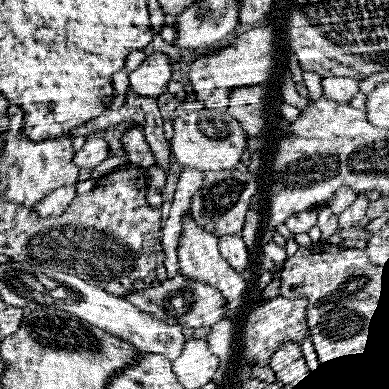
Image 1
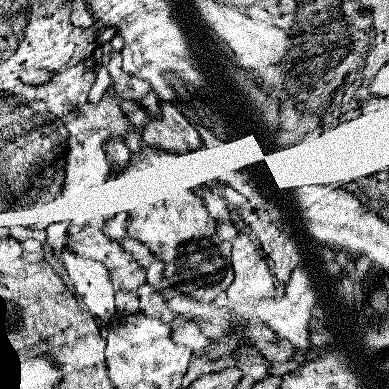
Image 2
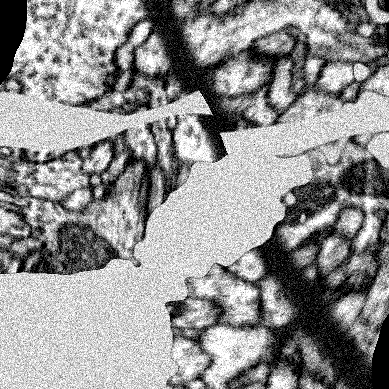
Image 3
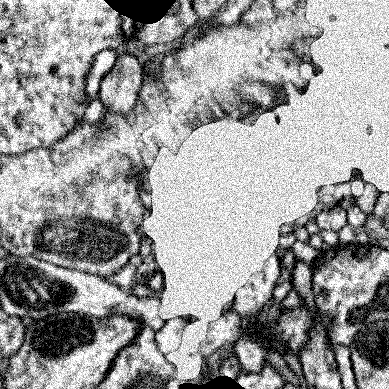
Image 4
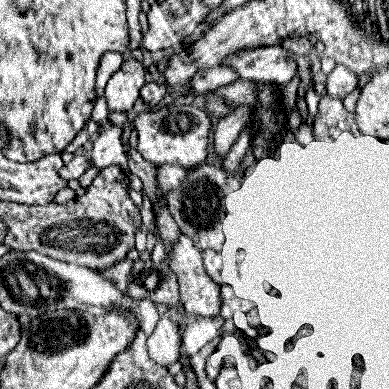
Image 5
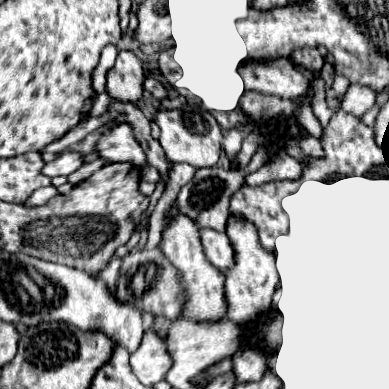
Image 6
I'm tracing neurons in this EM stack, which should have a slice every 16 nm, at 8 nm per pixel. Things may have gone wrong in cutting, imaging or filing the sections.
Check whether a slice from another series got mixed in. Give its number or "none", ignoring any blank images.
2

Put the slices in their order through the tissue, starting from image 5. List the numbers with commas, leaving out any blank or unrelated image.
5, 4, 6, 3, 1

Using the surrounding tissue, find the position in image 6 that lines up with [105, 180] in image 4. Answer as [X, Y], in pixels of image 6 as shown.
[97, 182]

